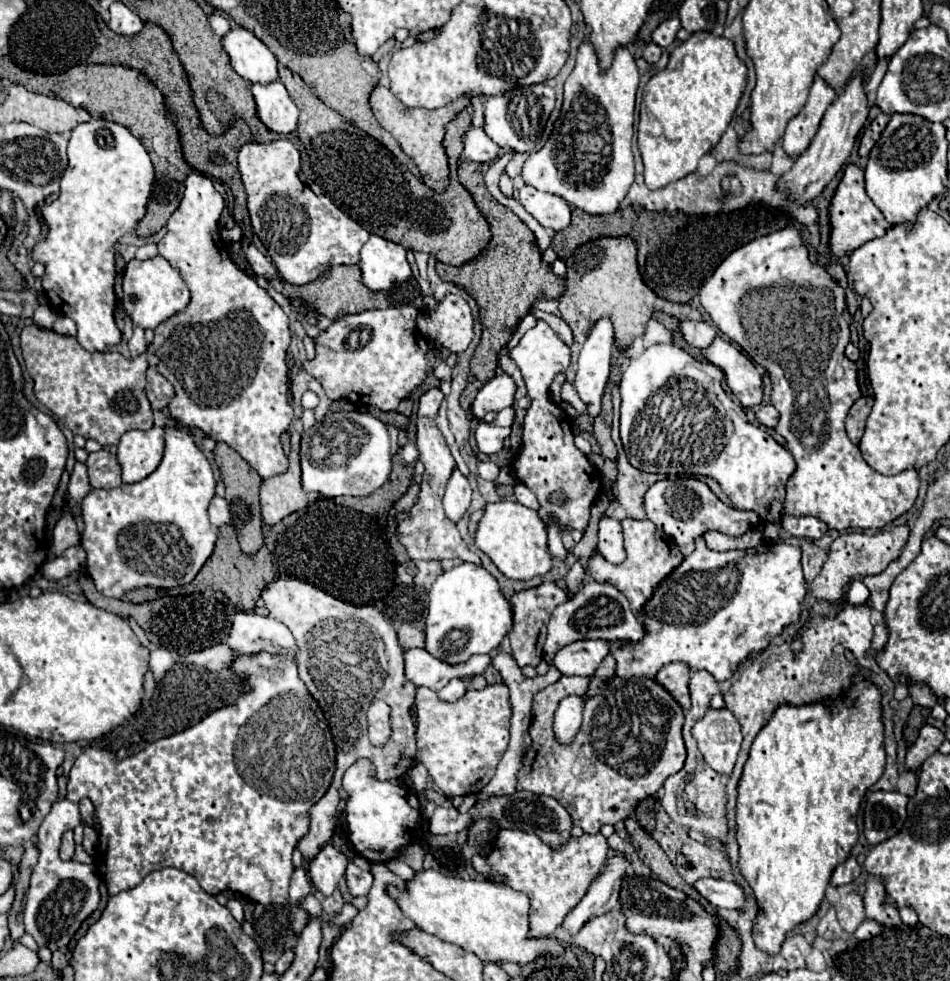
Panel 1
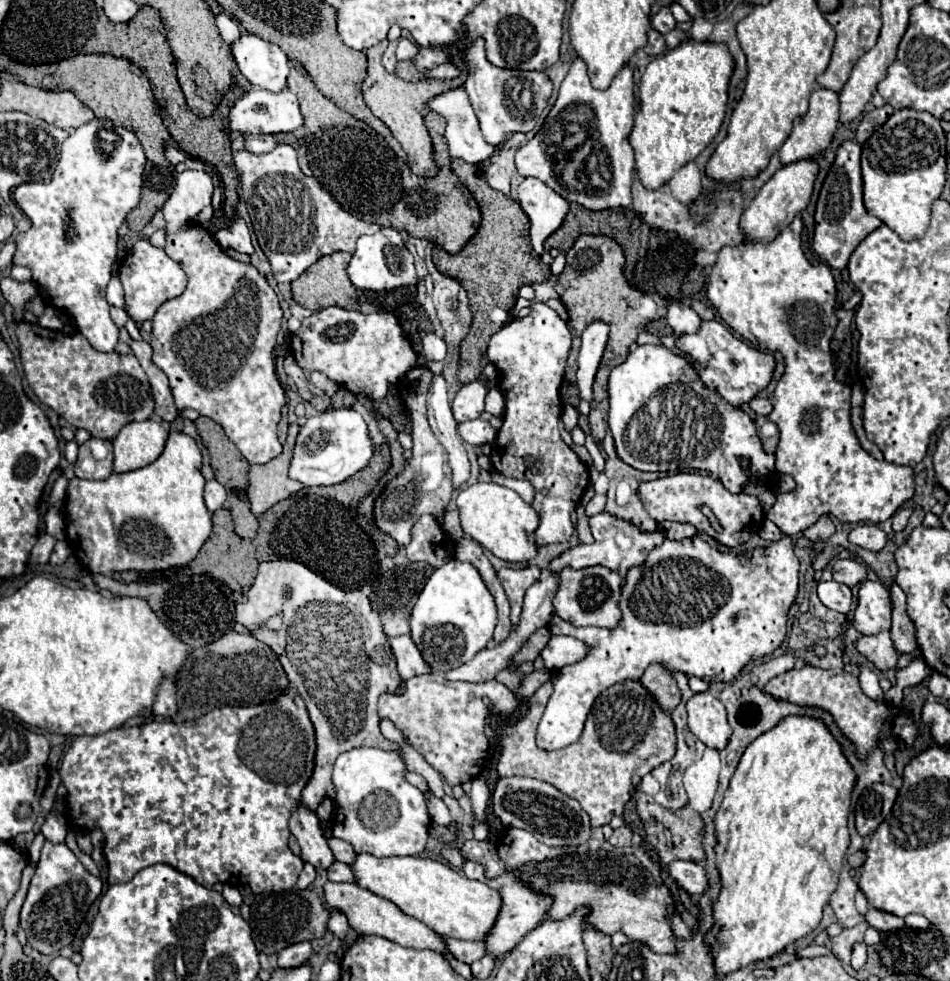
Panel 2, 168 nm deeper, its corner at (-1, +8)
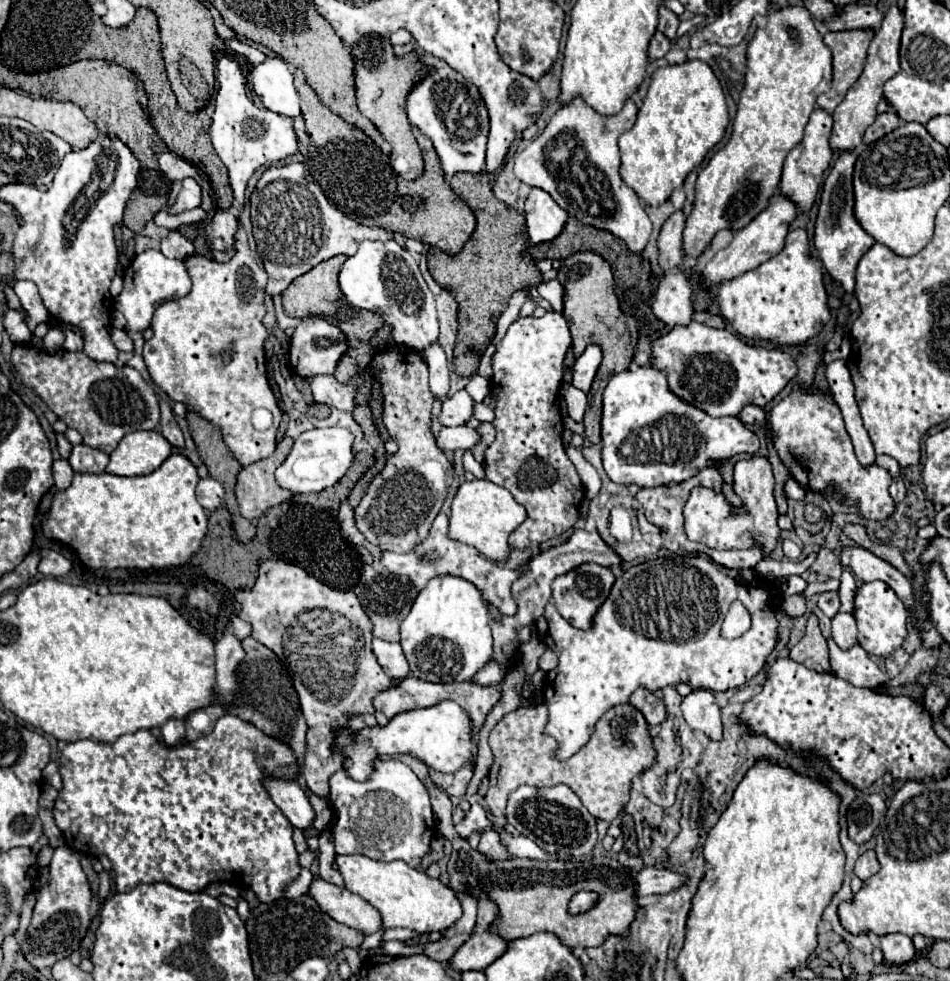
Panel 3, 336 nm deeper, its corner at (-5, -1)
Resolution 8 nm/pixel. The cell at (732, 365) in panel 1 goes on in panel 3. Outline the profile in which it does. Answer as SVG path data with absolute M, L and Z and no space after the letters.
M691 321L689 327L673 327L671 333L653 341L651 365L667 375L669 389L677 397L685 399L687 403L693 403L695 407L701 407L705 413L713 417L739 415L745 405L759 405L759 407L767 405L797 373L797 365L789 353L781 349L765 349L765 347L747 345L739 335L727 329L713 329L697 321Z

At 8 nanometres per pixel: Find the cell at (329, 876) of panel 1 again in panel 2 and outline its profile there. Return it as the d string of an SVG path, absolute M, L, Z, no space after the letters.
M301 802L291 812L289 830L297 838L297 842L301 846L301 858L305 862L313 864L315 868L319 866L323 870L335 862L335 858L327 846L327 840L319 828L317 814L313 810L309 810L307 806L303 806Z

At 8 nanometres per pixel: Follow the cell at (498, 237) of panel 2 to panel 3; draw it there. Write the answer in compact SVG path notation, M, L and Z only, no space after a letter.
M481 171L477 175L469 175L469 173L457 173L451 177L449 185L453 187L453 191L471 207L471 211L475 213L477 217L477 229L475 233L471 235L471 239L465 243L463 251L455 257L449 257L449 255L443 255L443 253L433 253L433 247L429 249L427 253L427 265L429 265L429 271L433 275L433 279L437 283L441 283L441 287L445 287L447 291L453 291L457 303L459 303L459 309L461 309L461 315L459 315L459 323L461 323L461 331L459 331L459 337L457 337L457 347L455 347L455 359L453 359L453 371L459 375L459 377L471 377L477 373L477 367L479 367L479 361L485 353L485 349L489 347L493 335L495 335L495 329L497 329L497 319L501 317L501 313L507 309L507 303L511 299L511 295L519 289L531 289L531 287L537 287L543 277L541 277L541 271L537 269L537 263L531 259L529 255L529 249L527 249L527 233L525 233L525 217L521 213L515 213L513 209L509 209L509 205L501 203L493 191L491 191L491 183L493 183L495 175L493 173L487 173L487 171Z

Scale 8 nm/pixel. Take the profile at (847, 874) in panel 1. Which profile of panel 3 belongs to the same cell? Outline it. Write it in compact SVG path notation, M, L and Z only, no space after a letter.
M868 850L859 857L854 867L854 873L862 881L866 881L871 875L879 871L880 865L874 850Z

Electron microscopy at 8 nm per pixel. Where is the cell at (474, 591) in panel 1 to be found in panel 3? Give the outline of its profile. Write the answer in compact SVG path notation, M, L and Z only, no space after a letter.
M453 575L431 579L401 623L401 647L415 677L431 683L469 681L493 653L491 615L481 591L473 583Z

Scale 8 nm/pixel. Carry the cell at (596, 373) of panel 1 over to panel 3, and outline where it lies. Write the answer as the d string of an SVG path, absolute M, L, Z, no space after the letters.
M591 343L583 351L583 355L575 361L575 365L573 365L573 385L577 389L581 389L583 393L589 393L591 383L595 379L595 373L601 365L601 357L603 357L601 347L597 343Z

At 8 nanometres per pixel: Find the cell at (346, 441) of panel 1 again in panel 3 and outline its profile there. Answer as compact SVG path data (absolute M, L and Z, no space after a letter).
M323 427L301 433L295 439L295 445L285 463L275 471L277 483L293 493L317 493L335 485L355 461L353 441L353 433L343 427Z

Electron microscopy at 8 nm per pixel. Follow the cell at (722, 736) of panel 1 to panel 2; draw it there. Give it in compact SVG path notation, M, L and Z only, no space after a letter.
M699 692L687 700L689 730L707 746L723 750L731 736L725 706L711 694Z

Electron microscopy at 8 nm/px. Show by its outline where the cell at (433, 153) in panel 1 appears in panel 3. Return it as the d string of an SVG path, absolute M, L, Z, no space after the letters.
M369 35L363 39L359 47L353 51L355 59L355 91L357 91L357 105L359 111L369 117L369 121L381 131L381 135L391 143L391 165L403 179L419 179L423 175L423 155L417 145L417 139L411 131L411 123L407 119L405 101L413 87L423 81L426 73L418 61L418 52L411 51L405 57L395 57L393 47L387 37Z

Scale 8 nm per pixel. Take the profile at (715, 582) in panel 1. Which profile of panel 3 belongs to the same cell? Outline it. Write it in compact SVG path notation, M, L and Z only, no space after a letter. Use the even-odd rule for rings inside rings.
M671 555L625 569L625 573L617 577L609 599L593 617L593 627L589 631L581 631L567 623L549 603L545 607L545 613L537 621L537 635L559 657L559 665L547 673L547 679L543 683L543 695L549 707L549 723L545 727L545 733L557 741L553 757L563 761L573 757L589 741L597 719L611 705L627 703L637 687L647 687L655 693L667 685L689 683L693 689L727 691L751 681L759 671L767 667L767 659L779 643L779 599L779 587L773 587L763 579L753 585L741 583L707 555ZM733 601L741 601L751 613L751 629L739 639L729 641L723 639L719 631L723 617L727 615Z

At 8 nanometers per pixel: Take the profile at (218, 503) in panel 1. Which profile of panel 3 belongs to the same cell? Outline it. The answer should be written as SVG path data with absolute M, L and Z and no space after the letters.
M207 477L207 479L201 479L199 485L197 485L197 499L201 503L203 509L207 511L215 511L223 505L223 497L225 497L225 489L219 481Z

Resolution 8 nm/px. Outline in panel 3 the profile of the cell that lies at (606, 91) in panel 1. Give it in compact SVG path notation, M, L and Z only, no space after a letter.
M573 97L551 117L545 131L535 137L515 159L519 181L547 191L555 203L585 225L605 229L621 237L631 251L643 251L651 235L651 223L637 193L625 185L619 167L617 139L637 121L637 105L627 99L617 115L599 115L583 97Z

